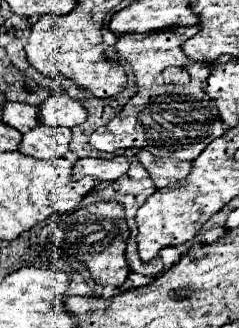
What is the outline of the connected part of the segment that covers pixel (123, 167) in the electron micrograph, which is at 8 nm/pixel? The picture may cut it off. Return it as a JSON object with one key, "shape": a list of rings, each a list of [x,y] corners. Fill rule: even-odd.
{"shape":[[[116,156],[112,160],[98,160],[98,158],[80,158],[74,164],[72,176],[80,180],[84,176],[92,176],[98,182],[114,182],[128,170],[128,160],[124,156]]]}

